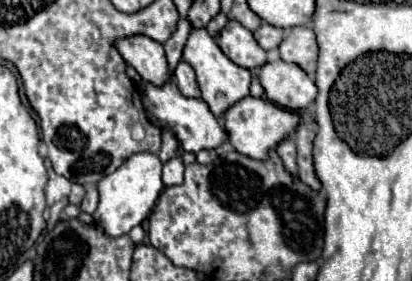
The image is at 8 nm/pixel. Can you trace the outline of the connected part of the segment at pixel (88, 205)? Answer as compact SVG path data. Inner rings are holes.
M93 186L93 188L89 188L89 190L87 190L85 200L81 202L81 210L83 210L83 212L93 214L93 212L95 212L95 208L97 208L97 204L99 204L99 192L97 192L97 188Z

